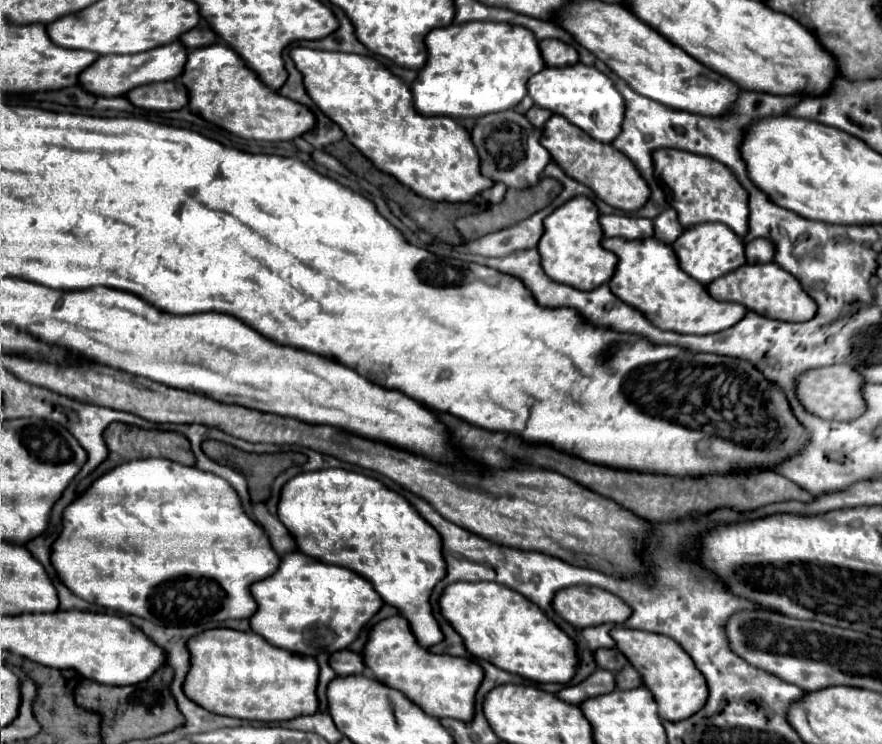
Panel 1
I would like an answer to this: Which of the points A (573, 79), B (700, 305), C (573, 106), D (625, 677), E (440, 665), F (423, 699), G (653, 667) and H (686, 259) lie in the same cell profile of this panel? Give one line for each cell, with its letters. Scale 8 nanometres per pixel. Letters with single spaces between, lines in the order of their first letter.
A C
B
D
E F
G
H

